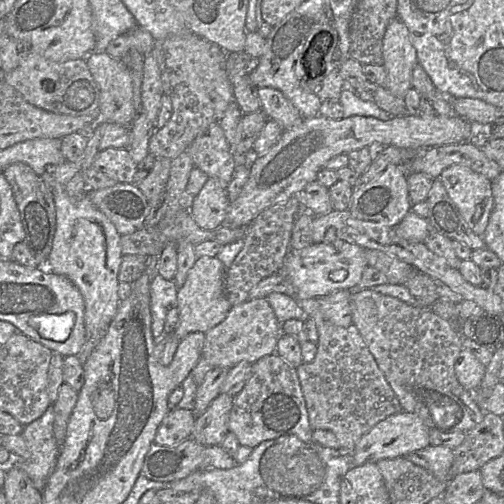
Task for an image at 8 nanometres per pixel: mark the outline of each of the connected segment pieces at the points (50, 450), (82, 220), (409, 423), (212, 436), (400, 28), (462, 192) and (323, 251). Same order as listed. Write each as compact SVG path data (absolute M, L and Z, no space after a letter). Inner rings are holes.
M51 404L42 416L24 426L21 436L26 442L30 456L18 461L35 488L41 492L55 469L59 454L58 442L53 432L54 409Z
M60 185L52 187L56 208L56 230L46 269L68 278L80 291L84 303L87 338L108 329L121 302L118 272L122 261L120 237L113 223L87 195L71 197Z
M402 410L378 422L372 429L364 434L350 452L355 466L365 463L377 463L381 459L393 459L423 449L430 445L430 428L416 414Z
M220 394L201 415L197 415L190 438L206 447L220 445L229 432L232 405L233 396Z
M395 17L385 31L382 45L383 66L387 71L386 89L403 98L412 87L412 71L417 64L416 49L404 22Z
M463 165L446 168L439 179L470 229L482 237L494 207L492 180Z
M343 240L314 243L302 249L289 249L280 271L289 279L301 298L319 298L357 286L368 266L365 249Z

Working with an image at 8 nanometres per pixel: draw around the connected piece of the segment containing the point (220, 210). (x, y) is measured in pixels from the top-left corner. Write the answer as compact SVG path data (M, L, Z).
M209 178L194 198L189 212L200 228L213 230L224 225L230 204L226 186Z

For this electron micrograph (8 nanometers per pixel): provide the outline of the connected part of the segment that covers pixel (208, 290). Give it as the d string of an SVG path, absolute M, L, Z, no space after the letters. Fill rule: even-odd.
M216 256L198 257L189 270L185 283L177 293L179 323L174 332L179 340L192 332L205 334L225 319L232 307L224 292L225 273L226 268Z

